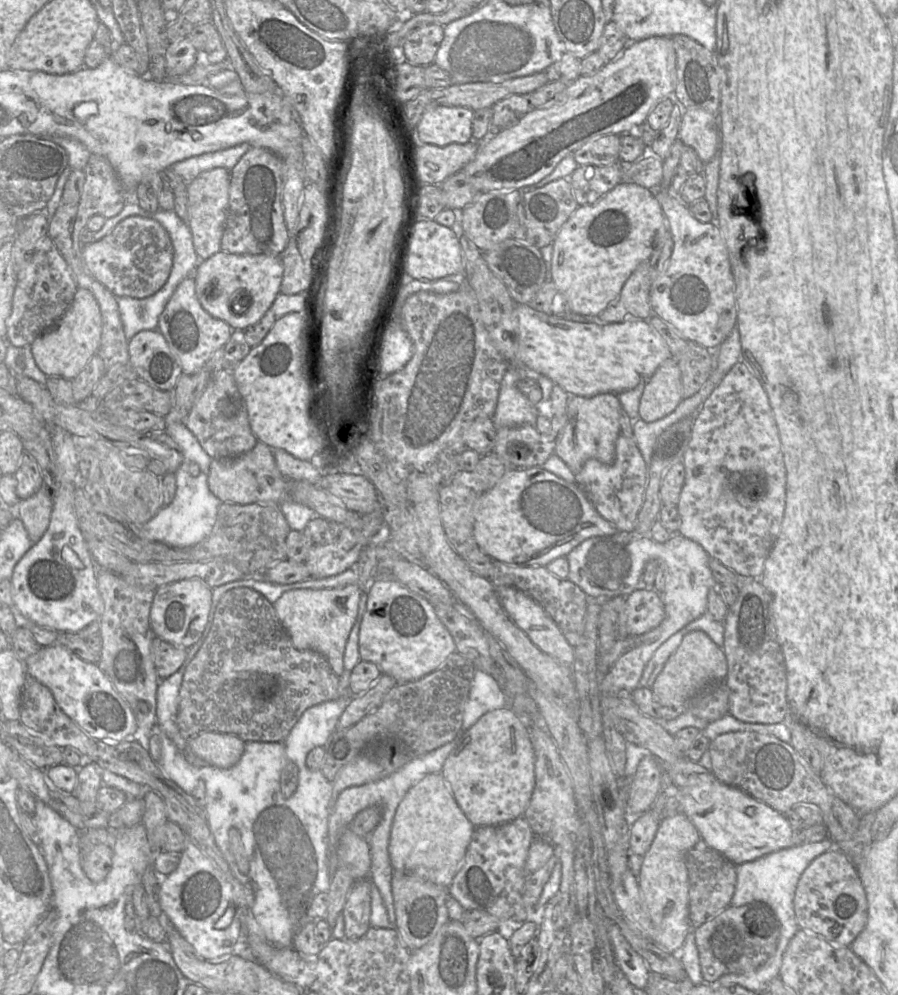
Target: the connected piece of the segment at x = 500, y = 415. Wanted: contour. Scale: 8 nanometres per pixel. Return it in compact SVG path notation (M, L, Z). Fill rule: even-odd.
M509 361L500 386L497 406L492 417L496 430L502 427L515 427L521 425L535 426L537 411L528 397L522 394L517 384L520 379L530 378L539 384L542 390L541 400L550 400L554 383L548 377L531 369L519 369Z

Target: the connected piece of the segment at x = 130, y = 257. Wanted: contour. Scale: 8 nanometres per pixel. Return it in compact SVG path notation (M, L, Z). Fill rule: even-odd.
M130 216L101 240L83 245L83 258L90 273L116 297L146 298L167 282L173 266L173 245L165 228L156 220Z

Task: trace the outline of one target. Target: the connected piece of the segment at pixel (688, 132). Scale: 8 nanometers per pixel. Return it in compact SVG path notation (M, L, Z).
M685 109L678 138L684 145L693 148L706 164L720 150L718 119L703 109Z

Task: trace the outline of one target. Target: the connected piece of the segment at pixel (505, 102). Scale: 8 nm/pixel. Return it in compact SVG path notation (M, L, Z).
M514 94L507 96L492 106L493 116L488 128L488 136L517 124L530 110L531 105L526 96Z

